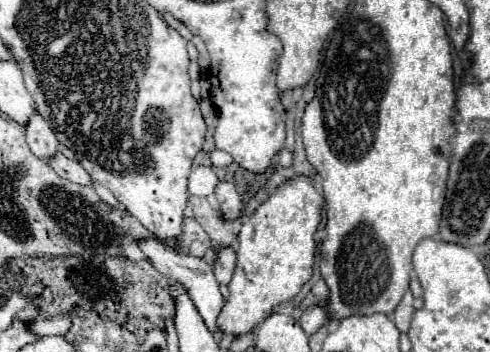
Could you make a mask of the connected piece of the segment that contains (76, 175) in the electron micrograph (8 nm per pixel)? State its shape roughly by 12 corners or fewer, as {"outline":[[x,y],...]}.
{"outline":[[63,153],[49,159],[51,169],[73,183],[91,185],[93,179]]}

